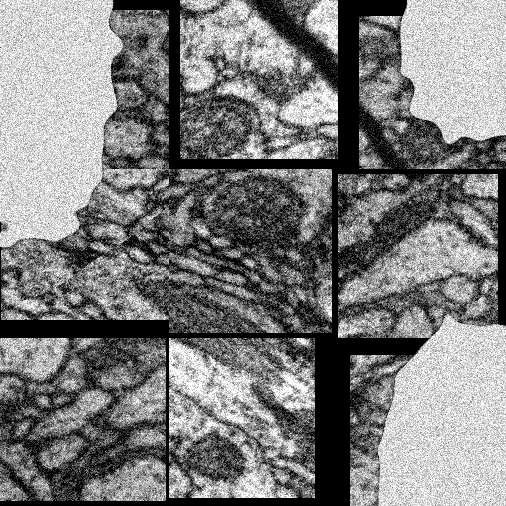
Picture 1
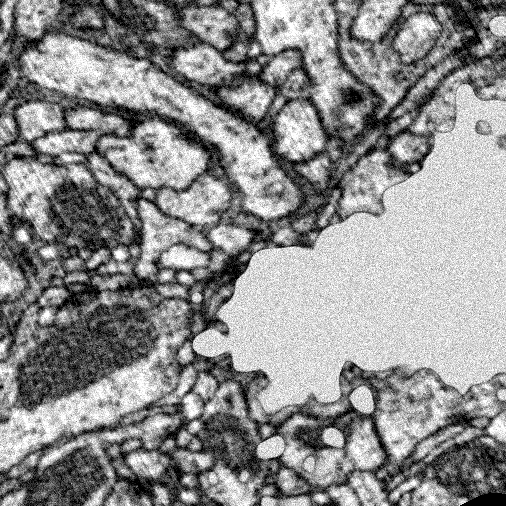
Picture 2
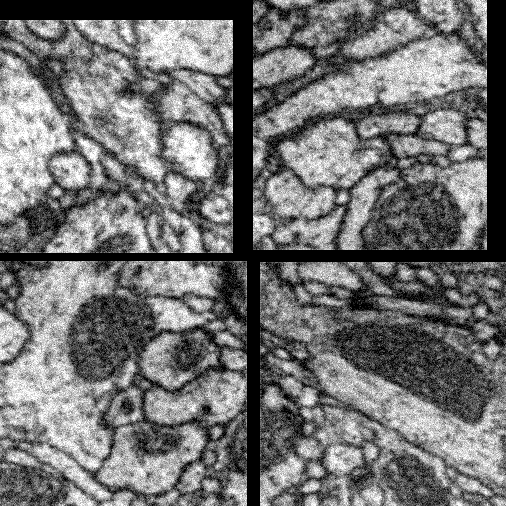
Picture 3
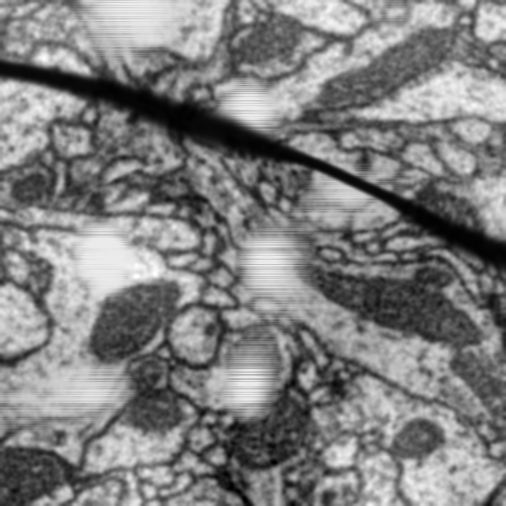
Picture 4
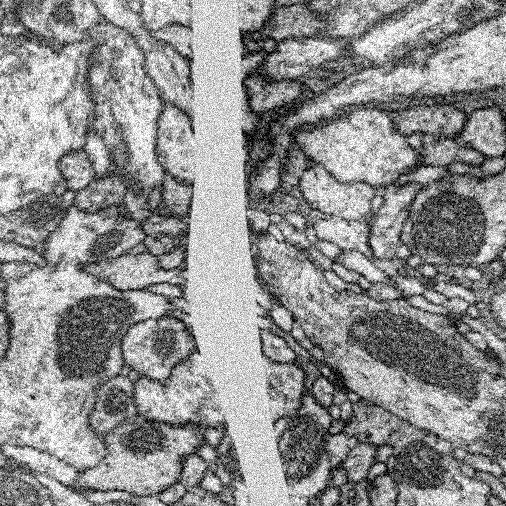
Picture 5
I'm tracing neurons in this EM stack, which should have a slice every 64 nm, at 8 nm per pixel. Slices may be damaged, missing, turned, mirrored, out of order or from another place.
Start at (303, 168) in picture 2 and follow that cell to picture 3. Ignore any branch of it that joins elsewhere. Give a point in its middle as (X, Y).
(179, 190)

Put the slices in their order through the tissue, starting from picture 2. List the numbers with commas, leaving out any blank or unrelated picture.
2, 3, 5, 1, 4

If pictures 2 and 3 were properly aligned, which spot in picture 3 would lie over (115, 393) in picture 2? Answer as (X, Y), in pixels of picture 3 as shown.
(388, 400)

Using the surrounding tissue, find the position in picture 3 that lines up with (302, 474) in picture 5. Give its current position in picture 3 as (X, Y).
(269, 469)

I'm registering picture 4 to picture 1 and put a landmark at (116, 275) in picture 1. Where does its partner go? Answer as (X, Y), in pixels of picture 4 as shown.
(307, 274)

